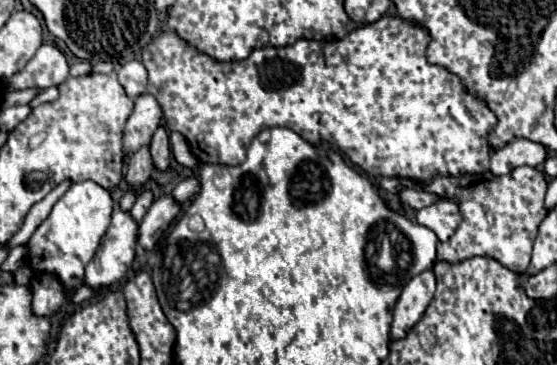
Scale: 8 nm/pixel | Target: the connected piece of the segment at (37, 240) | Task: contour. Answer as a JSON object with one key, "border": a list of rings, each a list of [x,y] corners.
{"border":[[[75,182],[53,206],[49,218],[35,230],[27,242],[29,266],[39,276],[43,272],[57,274],[67,288],[77,288],[83,284],[83,270],[93,258],[99,240],[103,238],[111,222],[113,200],[105,188],[97,182]]]}

